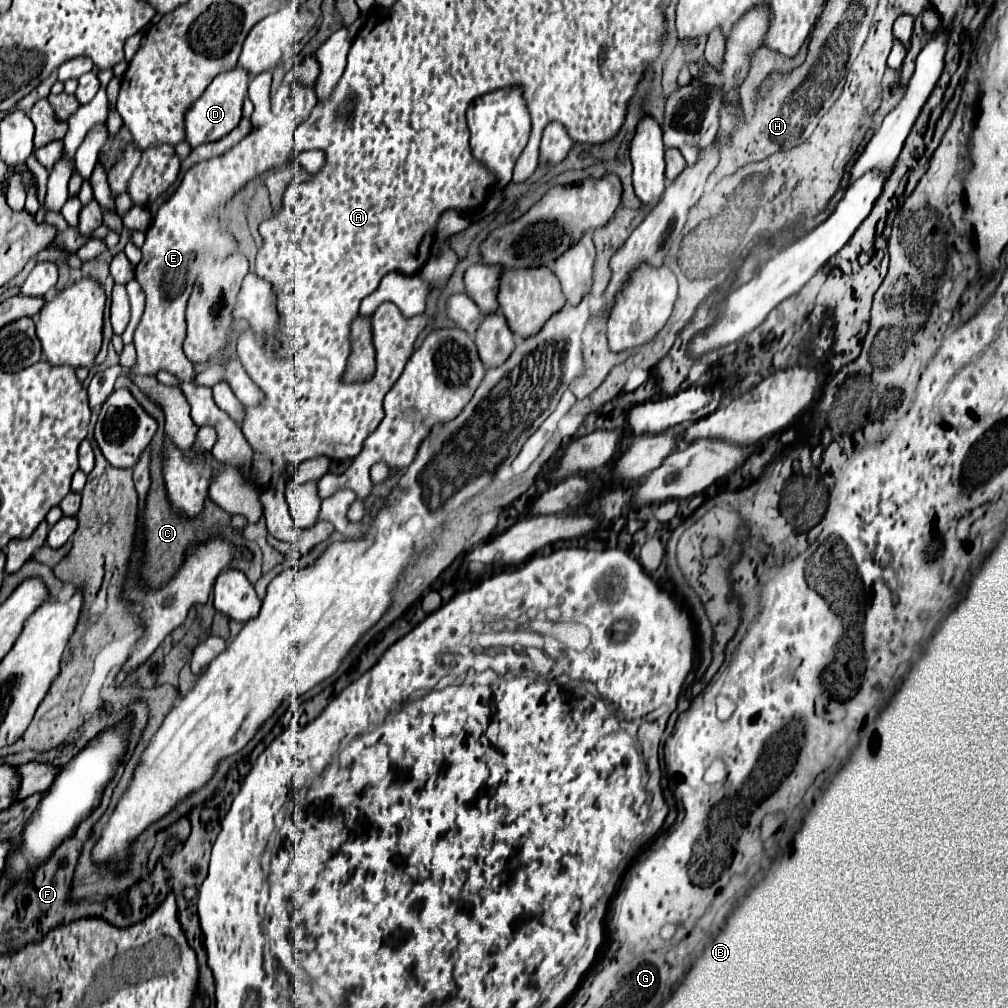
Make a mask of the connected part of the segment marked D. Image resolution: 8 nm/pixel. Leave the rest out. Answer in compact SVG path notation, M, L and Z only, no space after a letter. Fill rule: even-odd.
M237 65L235 69L223 71L209 83L205 93L193 103L193 107L185 115L187 141L191 143L191 147L197 147L207 141L217 141L237 127L237 123L241 121L241 109L243 109L243 99L247 97L249 81L251 81L249 71Z

